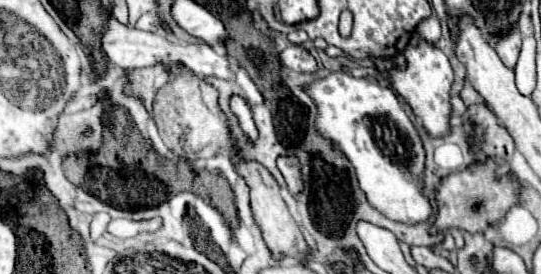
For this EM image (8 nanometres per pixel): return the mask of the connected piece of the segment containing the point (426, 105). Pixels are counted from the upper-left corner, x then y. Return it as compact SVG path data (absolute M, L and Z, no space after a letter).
M420 41L418 47L408 45L404 55L408 59L408 67L404 71L390 69L382 77L392 81L398 95L408 101L408 105L422 119L424 127L432 135L436 135L436 137L446 135L448 133L448 115L450 115L450 87L454 81L454 73L448 63L448 57L440 49L428 45L426 41Z

